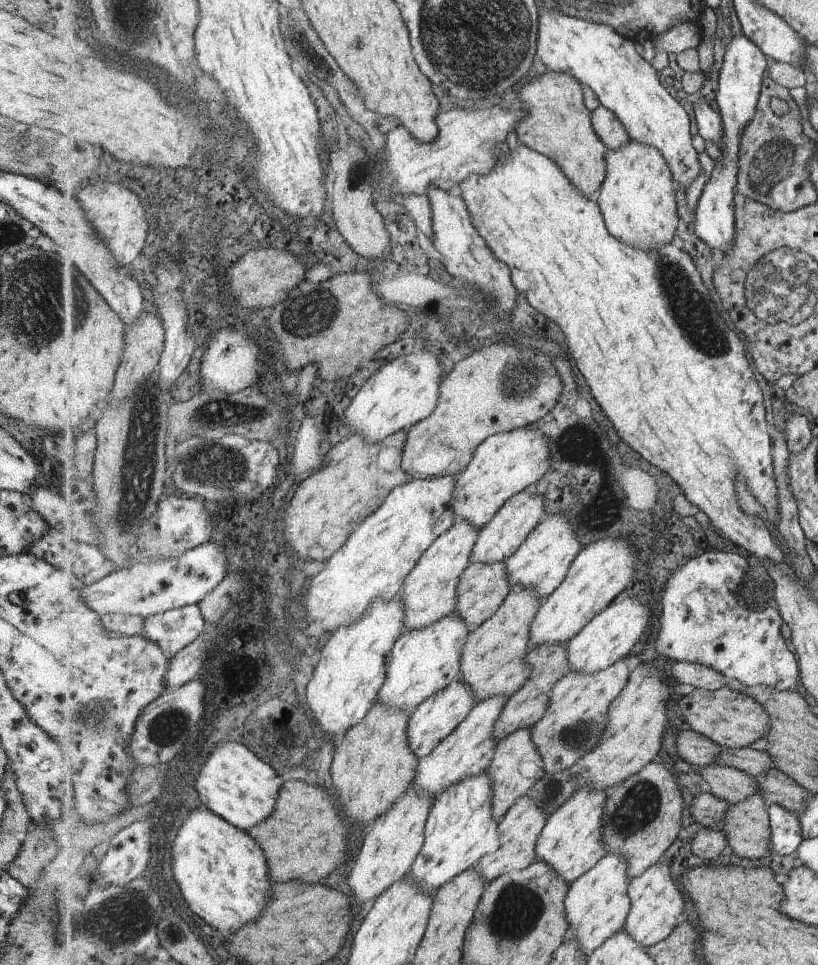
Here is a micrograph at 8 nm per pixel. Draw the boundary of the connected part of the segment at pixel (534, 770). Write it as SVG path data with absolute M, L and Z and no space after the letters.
M524 728L501 740L488 772L494 782L494 817L502 820L519 798L530 794L534 784L547 773L542 752L532 737L532 730Z

